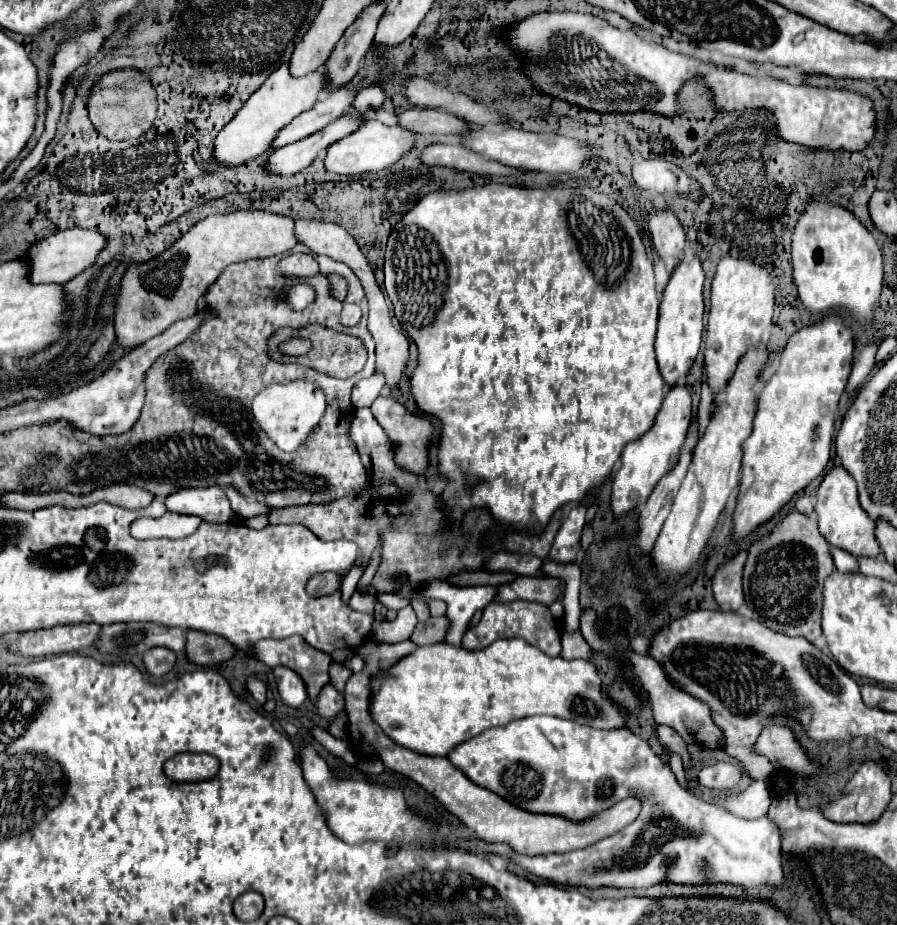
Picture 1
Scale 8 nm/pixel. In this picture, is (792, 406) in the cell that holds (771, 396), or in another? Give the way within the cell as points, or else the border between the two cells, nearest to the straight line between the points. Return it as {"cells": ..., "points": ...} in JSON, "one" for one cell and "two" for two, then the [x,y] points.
{"cells":"one","points":[[780,403]]}

